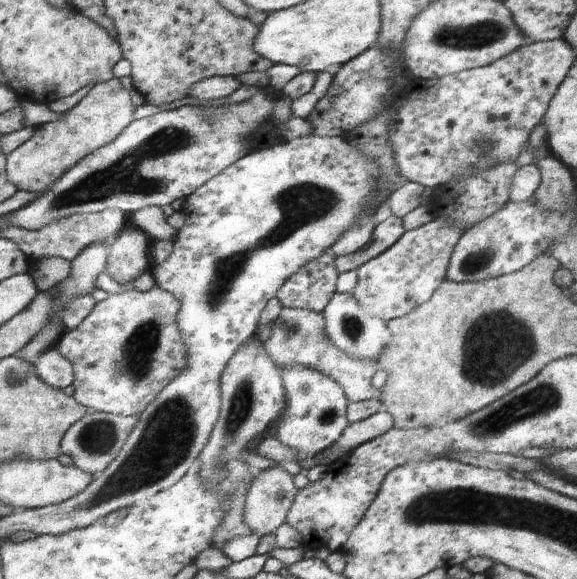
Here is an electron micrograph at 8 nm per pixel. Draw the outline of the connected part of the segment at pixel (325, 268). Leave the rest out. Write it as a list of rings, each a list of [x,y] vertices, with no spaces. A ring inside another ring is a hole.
[[[324,251],[288,278],[276,297],[284,307],[321,313],[335,291],[337,276],[335,256]]]

